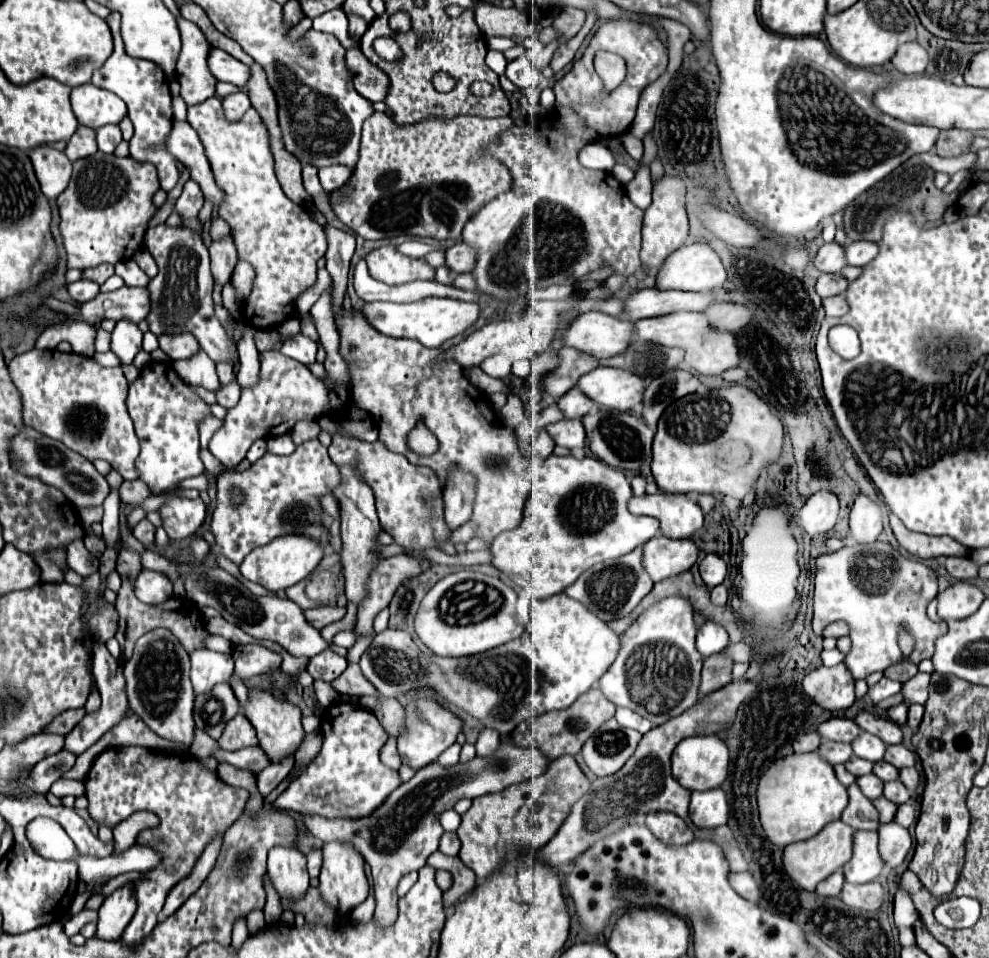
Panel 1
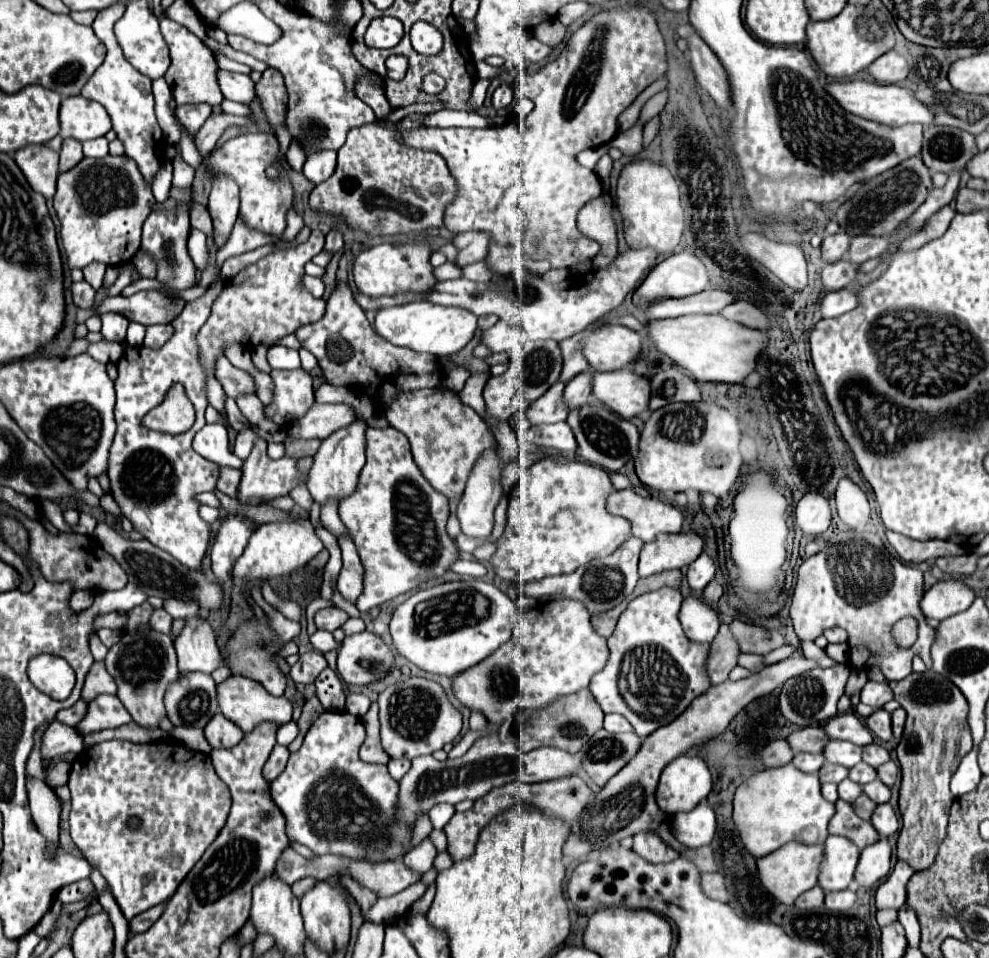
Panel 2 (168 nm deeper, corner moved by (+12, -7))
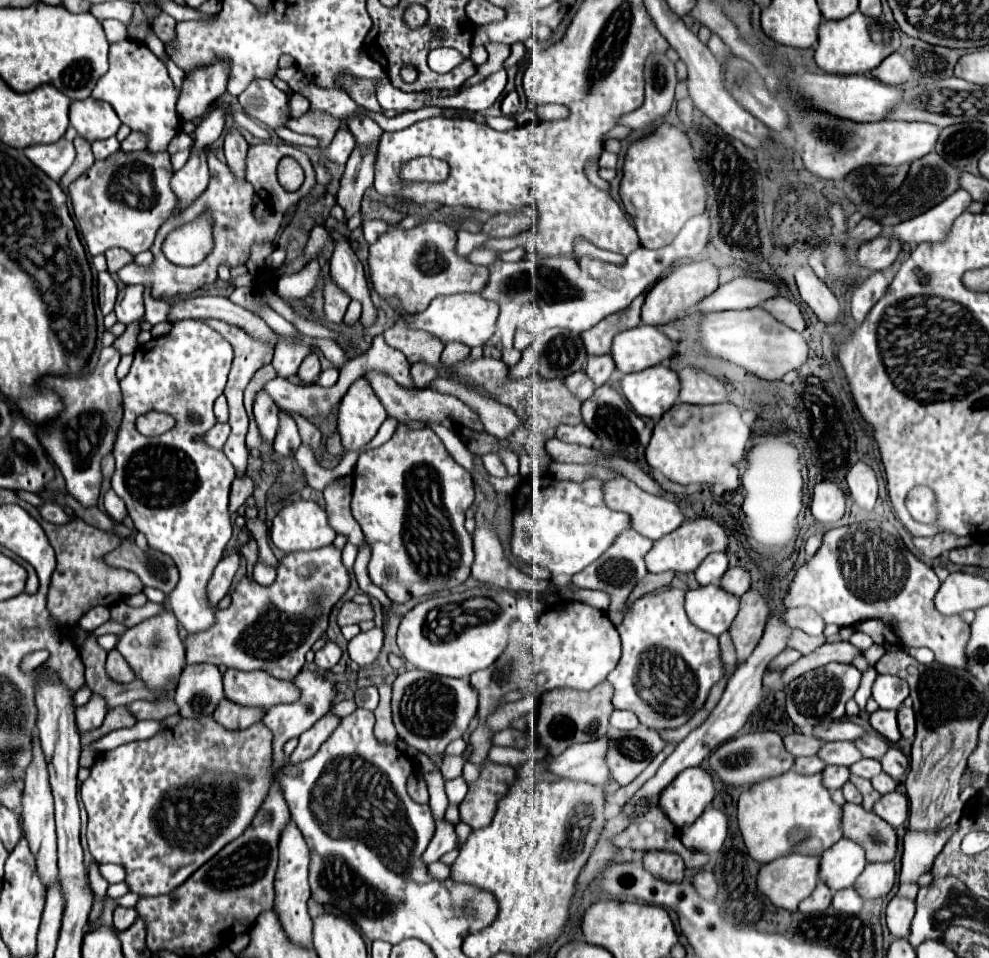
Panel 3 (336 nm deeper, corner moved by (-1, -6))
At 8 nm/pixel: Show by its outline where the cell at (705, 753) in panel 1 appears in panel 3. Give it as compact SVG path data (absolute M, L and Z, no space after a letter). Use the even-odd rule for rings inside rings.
M702 767L682 771L660 795L658 807L664 815L682 829L702 815L706 805L714 799L712 777Z

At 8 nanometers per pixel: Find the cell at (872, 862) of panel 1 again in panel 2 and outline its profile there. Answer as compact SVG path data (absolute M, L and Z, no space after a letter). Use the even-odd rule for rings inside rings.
M829 836L825 840L825 856L823 872L819 874L819 886L825 892L845 890L853 886L855 868L859 862L861 850L843 836Z

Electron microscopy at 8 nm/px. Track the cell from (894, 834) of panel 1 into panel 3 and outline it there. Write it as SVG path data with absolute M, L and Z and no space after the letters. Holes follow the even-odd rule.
M870 863L856 879L854 889L862 899L880 899L890 893L894 877L894 863Z

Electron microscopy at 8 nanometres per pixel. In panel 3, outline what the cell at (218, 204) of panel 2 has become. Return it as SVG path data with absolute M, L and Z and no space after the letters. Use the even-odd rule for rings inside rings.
M232 127L224 139L224 153L228 159L228 167L234 171L234 175L238 179L244 179L244 159L246 159L246 151L248 151L248 143L242 137L242 133Z

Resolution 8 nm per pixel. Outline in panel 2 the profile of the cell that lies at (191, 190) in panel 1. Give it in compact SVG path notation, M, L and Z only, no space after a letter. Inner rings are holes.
M179 158L173 160L173 168L175 168L173 170L173 188L189 190L191 184L193 184L193 176L195 176L193 168L189 164L185 164L183 160L179 160Z

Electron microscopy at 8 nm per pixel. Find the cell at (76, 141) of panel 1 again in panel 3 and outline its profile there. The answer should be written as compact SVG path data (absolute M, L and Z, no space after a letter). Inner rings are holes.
M76 137L74 139L74 147L76 147L76 159L74 159L74 163L72 163L72 167L64 173L64 177L60 179L60 187L66 191L68 189L68 185L76 179L76 177L80 177L88 167L92 167L92 163L94 163L94 155L92 155L92 149L90 149L90 143L86 141L86 139L82 139L82 137Z

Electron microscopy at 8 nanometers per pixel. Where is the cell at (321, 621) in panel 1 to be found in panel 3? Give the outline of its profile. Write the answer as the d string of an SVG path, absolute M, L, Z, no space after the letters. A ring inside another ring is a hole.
M346 601L338 613L338 625L350 625L350 623L360 623L368 621L374 617L372 605L358 605L354 601Z

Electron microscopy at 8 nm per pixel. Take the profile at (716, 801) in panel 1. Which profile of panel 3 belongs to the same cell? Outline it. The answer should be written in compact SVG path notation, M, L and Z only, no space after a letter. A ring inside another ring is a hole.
M708 805L704 813L688 827L682 827L680 839L686 849L702 853L718 853L728 835L728 821L720 809Z

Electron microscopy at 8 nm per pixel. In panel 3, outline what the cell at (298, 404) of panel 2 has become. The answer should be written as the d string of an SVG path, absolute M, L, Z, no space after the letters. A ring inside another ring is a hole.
M312 349L312 353L306 355L306 359L302 361L300 371L298 371L298 377L300 377L302 381L306 381L308 385L316 385L318 375L320 375L320 357L318 357L318 353Z

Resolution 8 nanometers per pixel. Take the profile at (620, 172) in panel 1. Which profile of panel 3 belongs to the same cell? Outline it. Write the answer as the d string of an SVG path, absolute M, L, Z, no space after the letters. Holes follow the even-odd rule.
M662 123L650 135L632 141L624 155L620 199L632 217L642 247L660 249L674 241L684 223L706 209L704 177L694 161L690 139L670 123Z

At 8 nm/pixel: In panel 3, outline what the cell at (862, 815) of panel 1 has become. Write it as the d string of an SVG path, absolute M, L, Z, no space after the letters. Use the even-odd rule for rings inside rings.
M844 805L842 817L844 837L858 843L868 863L886 863L892 861L898 847L898 837L892 825L880 819L872 811L864 811L862 805Z

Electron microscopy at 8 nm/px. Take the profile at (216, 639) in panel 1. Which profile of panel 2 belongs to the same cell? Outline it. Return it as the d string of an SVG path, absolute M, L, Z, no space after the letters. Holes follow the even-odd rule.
M161 608L155 610L153 616L151 616L151 620L149 620L149 624L151 624L153 630L163 632L163 634L167 634L167 636L171 636L171 638L175 640L175 636L171 634L171 622L173 622L173 618L171 618L167 612L163 612Z

